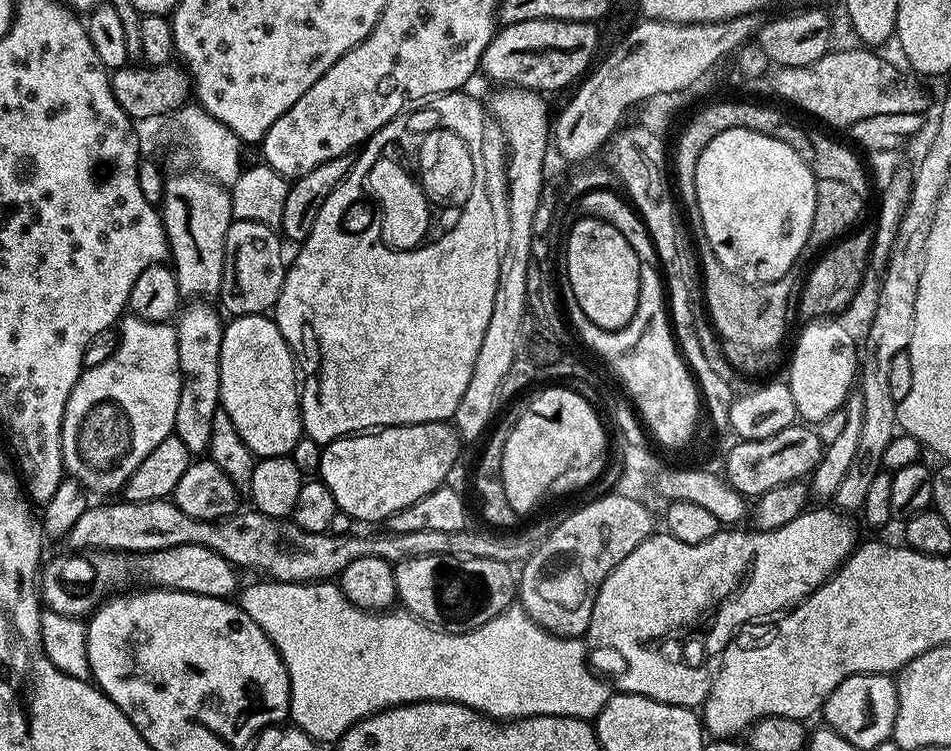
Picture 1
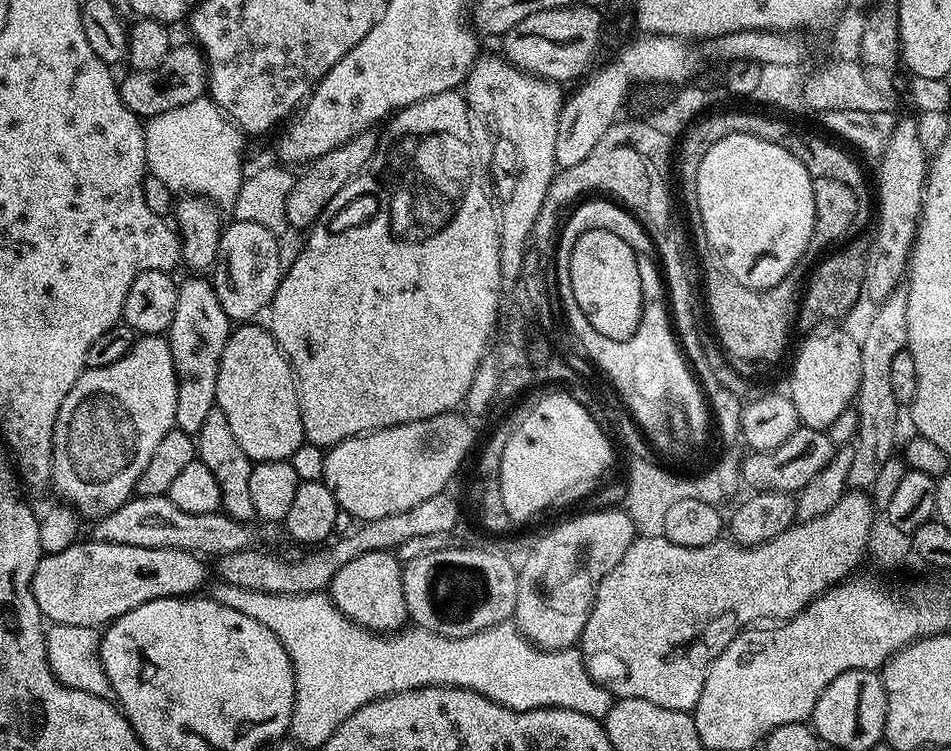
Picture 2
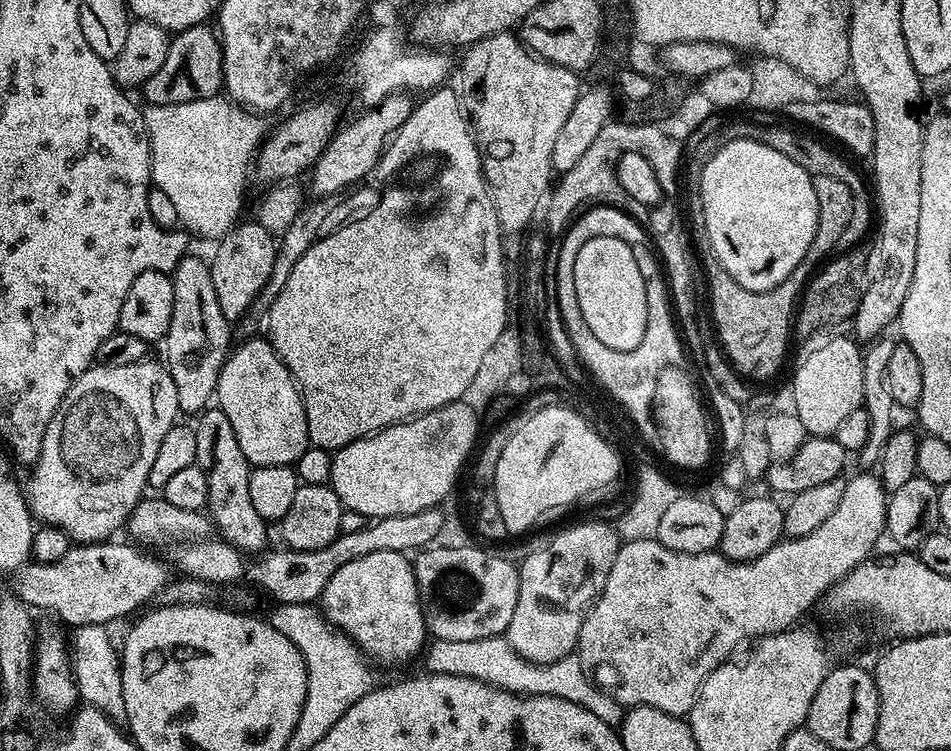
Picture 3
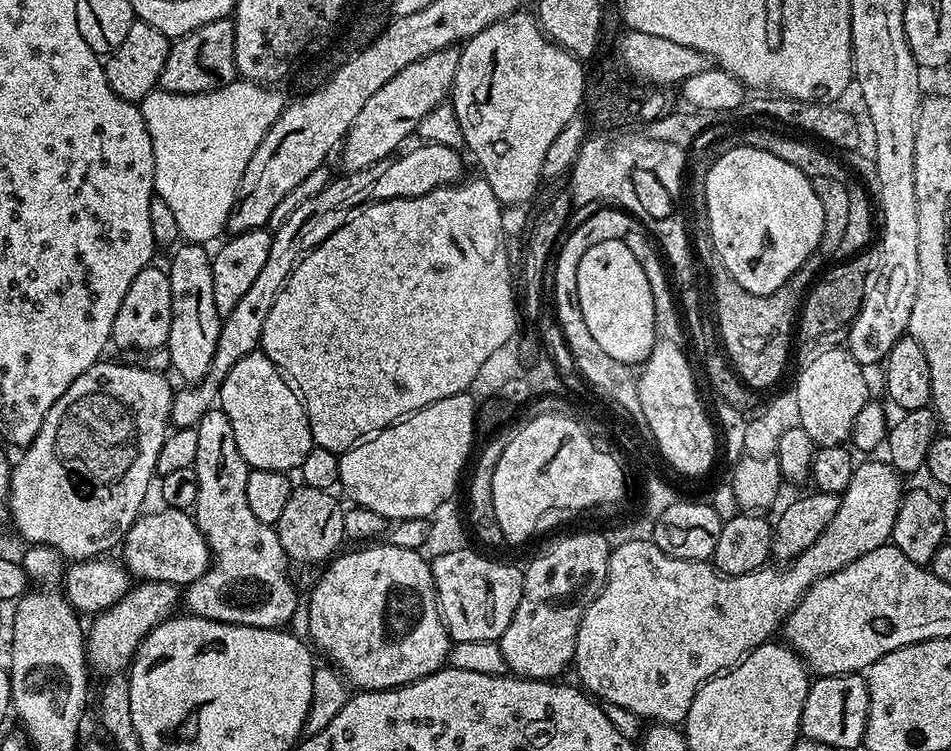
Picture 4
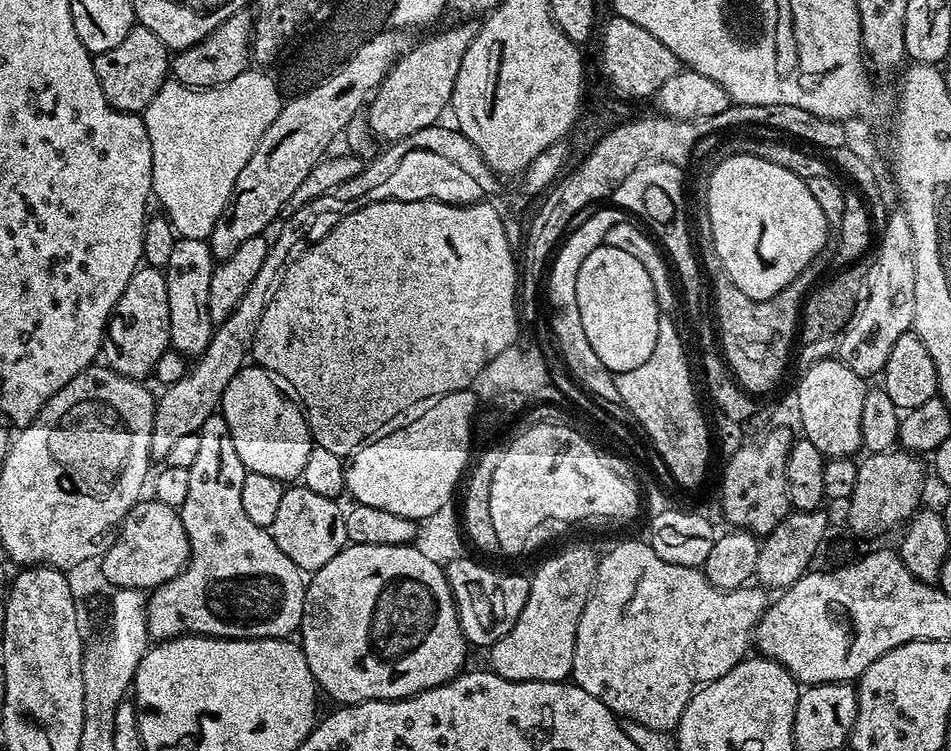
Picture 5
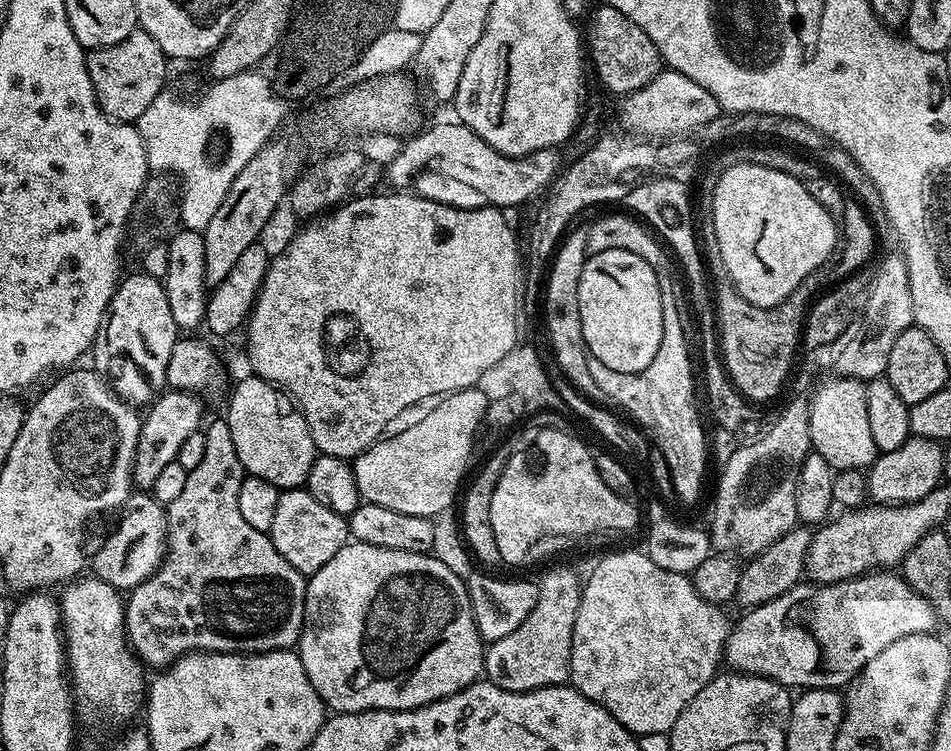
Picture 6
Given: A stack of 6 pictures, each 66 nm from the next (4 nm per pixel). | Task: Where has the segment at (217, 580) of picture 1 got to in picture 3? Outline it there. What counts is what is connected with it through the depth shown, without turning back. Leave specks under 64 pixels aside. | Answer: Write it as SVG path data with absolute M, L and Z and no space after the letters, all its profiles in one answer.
M132 542L114 543L77 543L54 562L25 564L20 574L24 576L15 577L15 595L29 609L41 608L44 612L56 612L55 619L65 620L60 622L68 626L111 625L111 620L120 620L130 615L151 596L152 599L159 597L162 589L170 583L168 568L158 557L142 552L138 549L141 547Z

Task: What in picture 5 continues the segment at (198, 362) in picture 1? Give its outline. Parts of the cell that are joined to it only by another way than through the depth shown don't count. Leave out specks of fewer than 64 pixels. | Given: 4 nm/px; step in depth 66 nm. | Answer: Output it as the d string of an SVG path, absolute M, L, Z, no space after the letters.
M177 239L170 253L168 267L163 269L166 278L166 290L170 298L170 334L171 347L185 358L199 358L204 355L206 346L212 337L214 327L210 318L210 278L214 267L212 247L207 239Z

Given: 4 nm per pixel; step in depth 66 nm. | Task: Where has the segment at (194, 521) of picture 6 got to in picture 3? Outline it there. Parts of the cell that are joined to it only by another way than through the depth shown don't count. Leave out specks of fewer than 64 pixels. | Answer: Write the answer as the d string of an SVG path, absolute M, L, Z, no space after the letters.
M209 406L199 413L195 421L198 438L198 454L196 463L206 474L208 487L207 511L218 533L219 539L240 549L245 554L256 554L265 547L268 540L269 525L254 510L250 503L250 465L246 454L242 454L242 446L238 446L238 438L234 438L234 426L230 426L230 418L222 414L218 406Z

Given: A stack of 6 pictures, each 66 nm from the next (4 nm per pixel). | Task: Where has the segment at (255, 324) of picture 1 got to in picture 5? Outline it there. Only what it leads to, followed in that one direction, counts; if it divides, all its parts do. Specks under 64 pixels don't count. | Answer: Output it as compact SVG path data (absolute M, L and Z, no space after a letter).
M245 366L238 369L222 394L218 412L226 418L226 426L230 426L230 438L234 438L234 450L238 450L238 458L242 458L247 471L267 474L270 478L278 478L285 482L296 482L303 477L306 458L310 458L310 450L314 446L312 431L308 429L308 417L304 415L301 405L265 368Z

